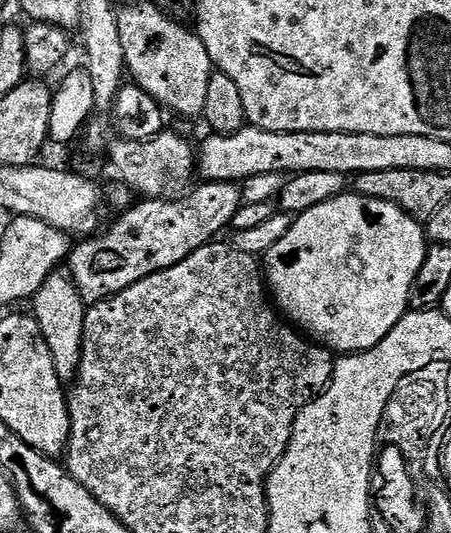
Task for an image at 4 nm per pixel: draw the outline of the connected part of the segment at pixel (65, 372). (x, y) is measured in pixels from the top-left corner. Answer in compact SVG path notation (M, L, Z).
M64 271L51 273L47 282L39 286L31 301L31 315L37 319L39 330L43 330L43 338L47 342L47 350L51 350L51 362L55 362L55 374L63 382L76 377L79 362L83 354L83 326L87 305L79 294L73 277Z

